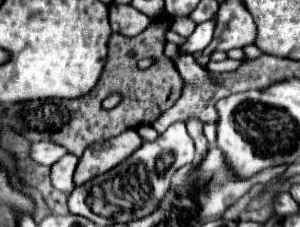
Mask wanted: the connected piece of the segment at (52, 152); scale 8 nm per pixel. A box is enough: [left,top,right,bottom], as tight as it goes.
[31,141,67,165]

